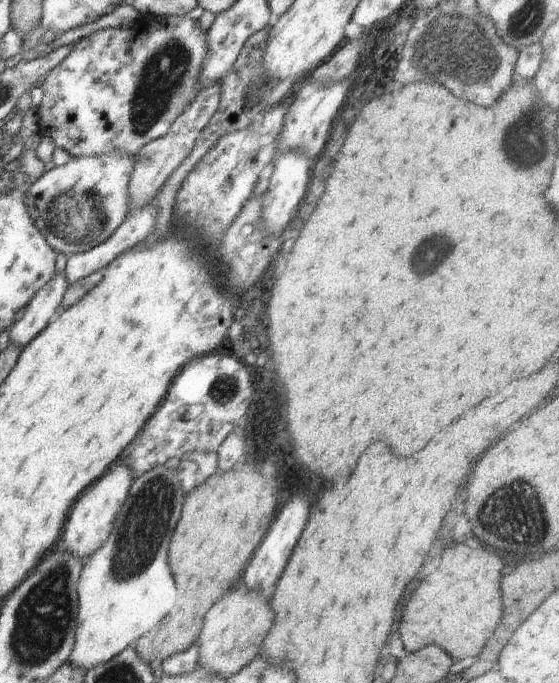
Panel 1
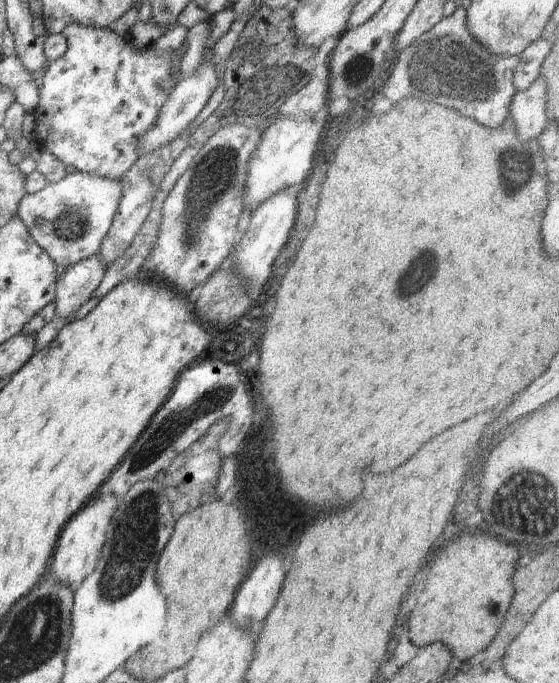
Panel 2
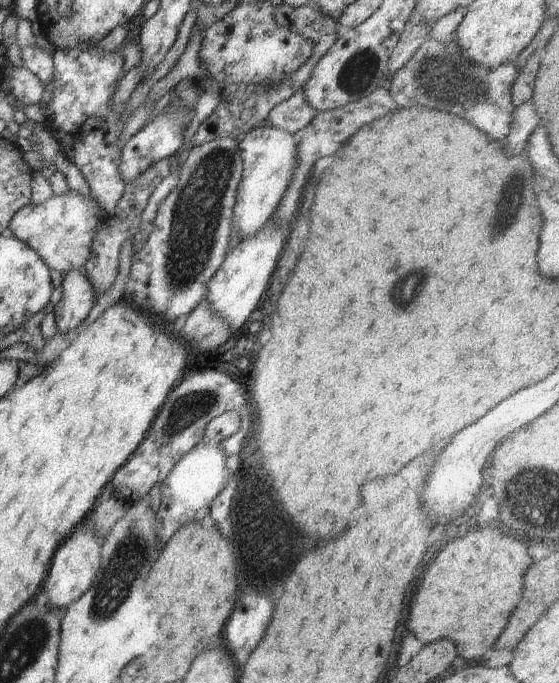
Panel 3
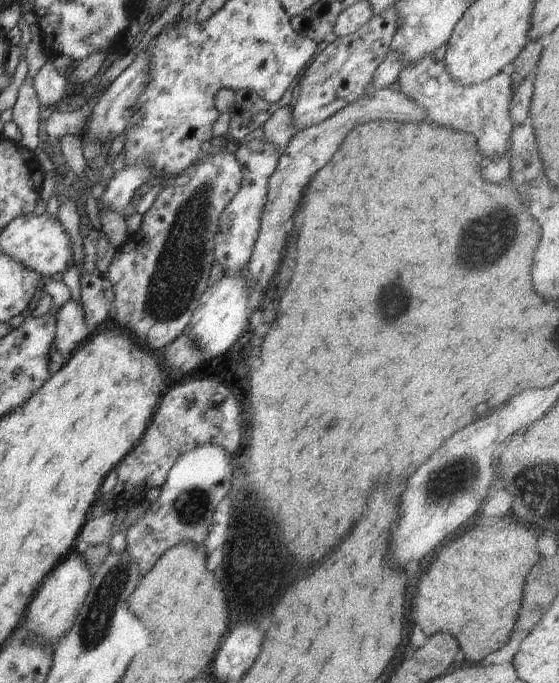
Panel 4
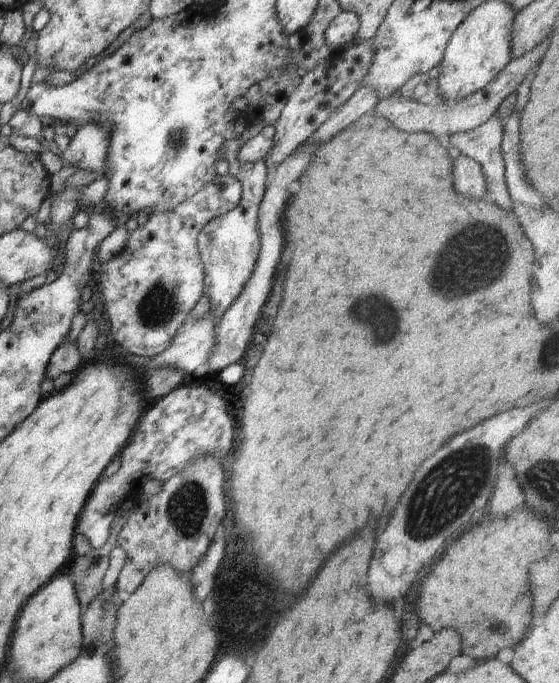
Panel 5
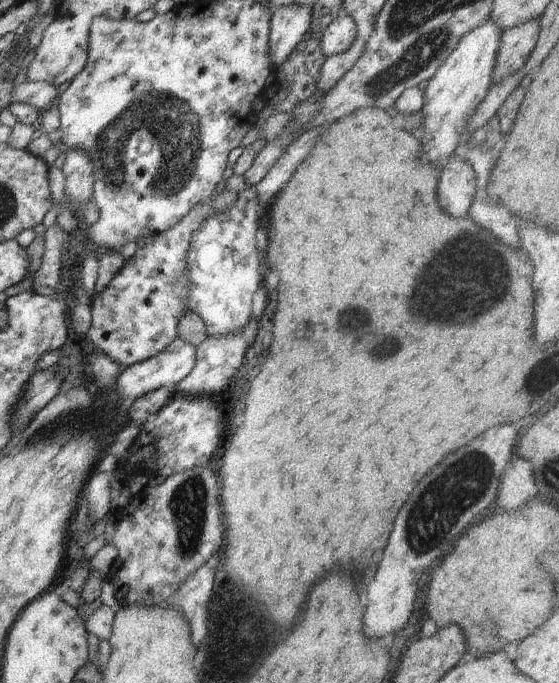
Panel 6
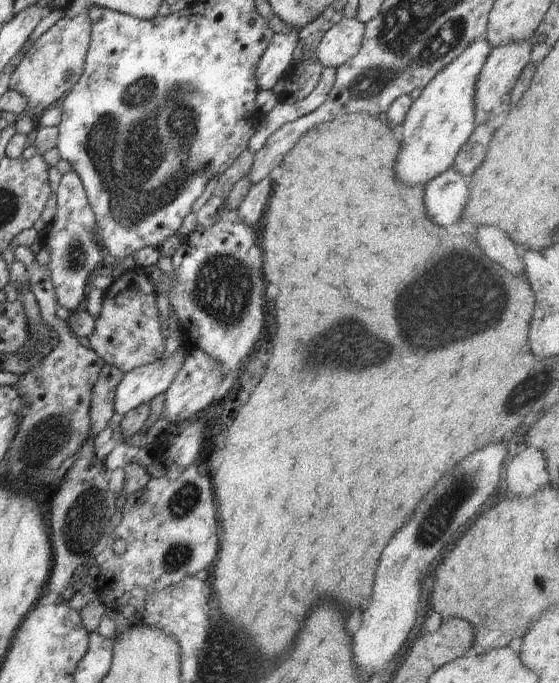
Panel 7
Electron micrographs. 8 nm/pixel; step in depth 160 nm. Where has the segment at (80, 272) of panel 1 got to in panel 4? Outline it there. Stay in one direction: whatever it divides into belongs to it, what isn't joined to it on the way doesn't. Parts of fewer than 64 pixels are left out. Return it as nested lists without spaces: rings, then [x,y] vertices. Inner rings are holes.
[[[72,299],[53,312],[57,320],[54,348],[68,360],[91,333],[85,323],[83,308]]]

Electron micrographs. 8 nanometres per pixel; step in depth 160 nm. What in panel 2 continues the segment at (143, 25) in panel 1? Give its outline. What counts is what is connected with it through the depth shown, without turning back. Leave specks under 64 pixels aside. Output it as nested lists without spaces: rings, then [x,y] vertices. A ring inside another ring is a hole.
[[[68,23],[66,28],[61,32],[67,40],[67,50],[63,56],[48,62],[43,73],[38,77],[39,80],[39,105],[36,110],[33,110],[34,120],[36,123],[35,142],[41,146],[42,149],[50,151],[62,164],[65,166],[72,166],[77,171],[89,174],[90,176],[107,178],[113,181],[122,180],[124,173],[132,168],[132,165],[138,158],[135,153],[137,147],[138,137],[141,137],[157,117],[160,107],[164,104],[169,92],[172,91],[170,85],[170,60],[171,55],[175,51],[165,54],[164,56],[157,56],[151,48],[134,50],[130,41],[126,37],[118,36],[114,31],[108,29],[93,29],[92,27],[85,27],[78,23]]]

